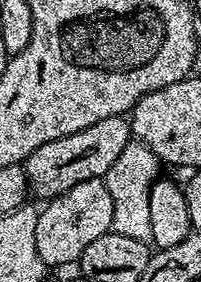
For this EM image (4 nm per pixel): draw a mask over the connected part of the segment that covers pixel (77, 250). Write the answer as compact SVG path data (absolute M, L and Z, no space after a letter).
M105 179L80 182L80 186L72 186L72 190L49 201L39 211L36 222L36 250L47 266L77 265L81 261L84 249L90 243L96 242L100 234L111 231L113 226L112 194L108 194Z

